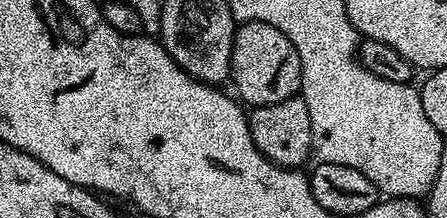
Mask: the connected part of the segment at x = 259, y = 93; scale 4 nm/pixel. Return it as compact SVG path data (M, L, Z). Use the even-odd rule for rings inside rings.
M245 20L237 27L232 47L230 84L236 87L235 95L245 105L261 108L274 102L286 102L299 93L301 82L302 62L298 58L298 50L294 50L294 42L290 42L280 28L257 20Z

